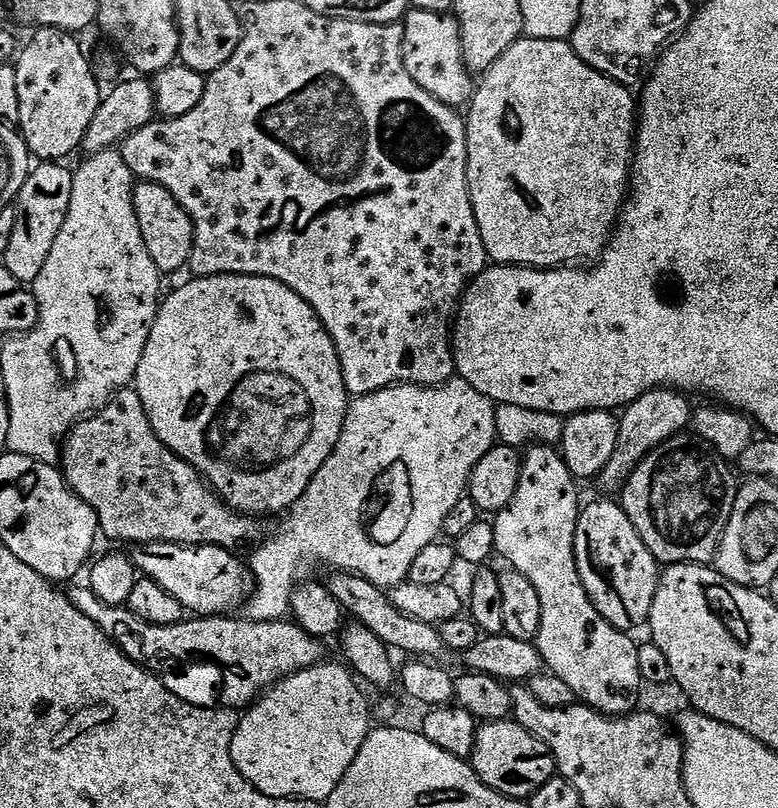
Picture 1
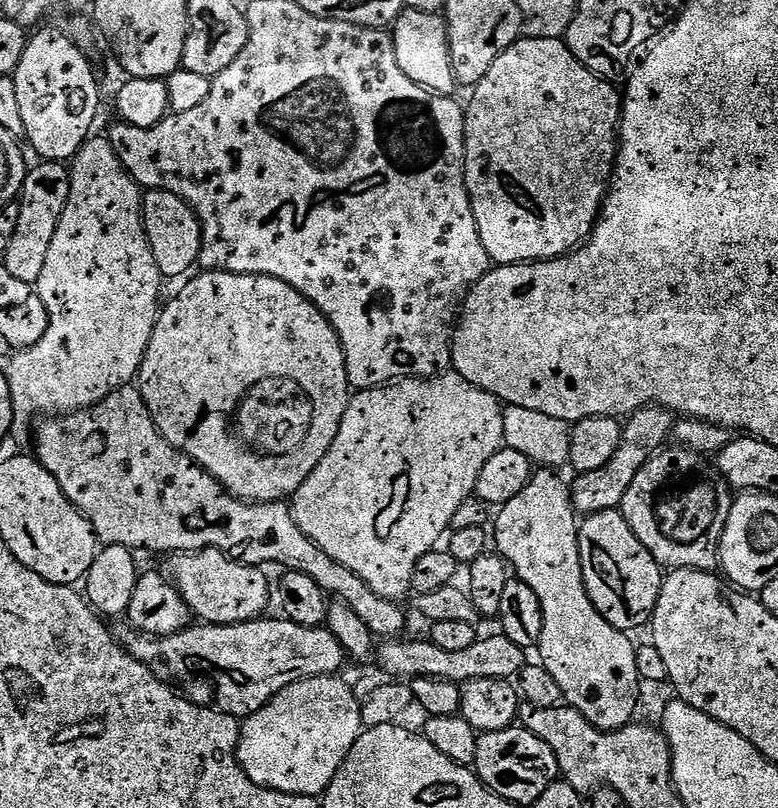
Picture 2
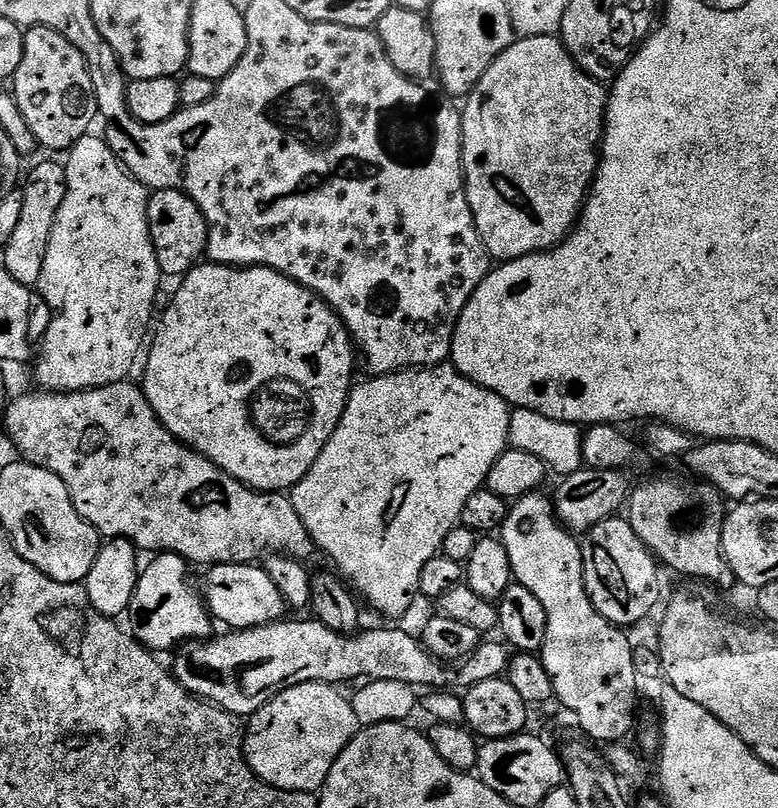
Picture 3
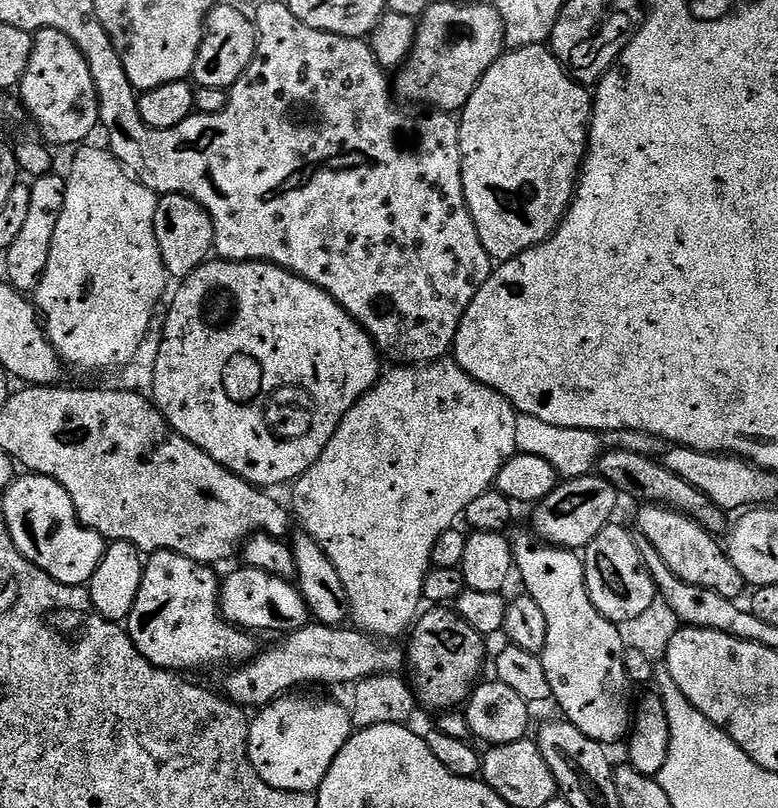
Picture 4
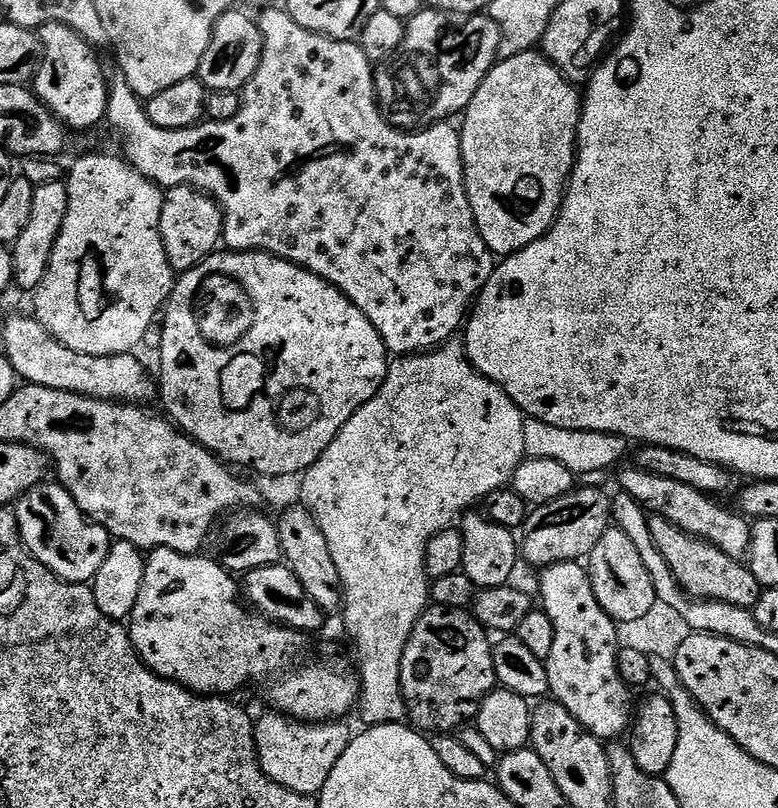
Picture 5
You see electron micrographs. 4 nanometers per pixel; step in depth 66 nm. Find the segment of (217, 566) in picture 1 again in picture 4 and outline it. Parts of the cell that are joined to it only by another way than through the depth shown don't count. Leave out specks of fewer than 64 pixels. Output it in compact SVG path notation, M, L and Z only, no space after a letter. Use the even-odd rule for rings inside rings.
M240 566L237 572L223 577L220 585L220 614L228 623L253 633L268 631L287 634L297 632L310 622L308 603L292 580L283 580L280 576L266 574L266 570L247 566Z

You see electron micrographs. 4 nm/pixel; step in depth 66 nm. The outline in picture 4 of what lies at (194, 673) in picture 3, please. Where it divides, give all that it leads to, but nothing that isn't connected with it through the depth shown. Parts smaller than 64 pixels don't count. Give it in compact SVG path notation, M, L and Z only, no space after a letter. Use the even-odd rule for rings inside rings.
M309 622L304 628L299 628L297 632L287 633L283 638L277 640L280 641L273 648L253 655L251 660L239 665L235 670L229 671L232 673L229 674L223 691L233 704L245 710L259 710L265 704L271 704L273 700L278 700L281 696L299 689L296 688L299 684L352 684L355 680L364 682L369 676L387 676L399 673L406 664L406 652L401 645L400 648L396 645L399 643L381 642L371 634L365 634L359 630L351 632L348 626L329 626Z

